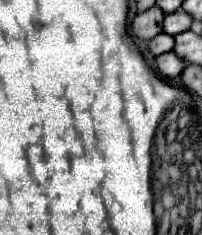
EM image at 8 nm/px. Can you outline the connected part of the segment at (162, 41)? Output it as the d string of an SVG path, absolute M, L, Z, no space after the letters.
M160 33L158 37L154 37L154 39L148 41L148 49L150 49L150 53L152 53L154 57L172 51L172 47L174 47L174 37L170 37L170 35L166 35L166 33Z

